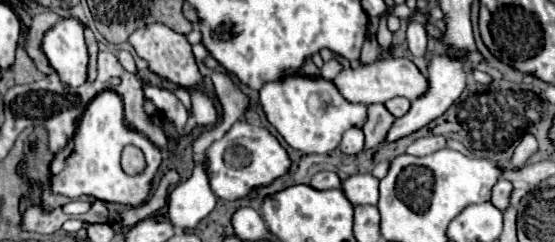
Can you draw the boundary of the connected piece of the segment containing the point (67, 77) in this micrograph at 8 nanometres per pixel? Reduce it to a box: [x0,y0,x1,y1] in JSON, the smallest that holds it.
[42,17,88,87]

